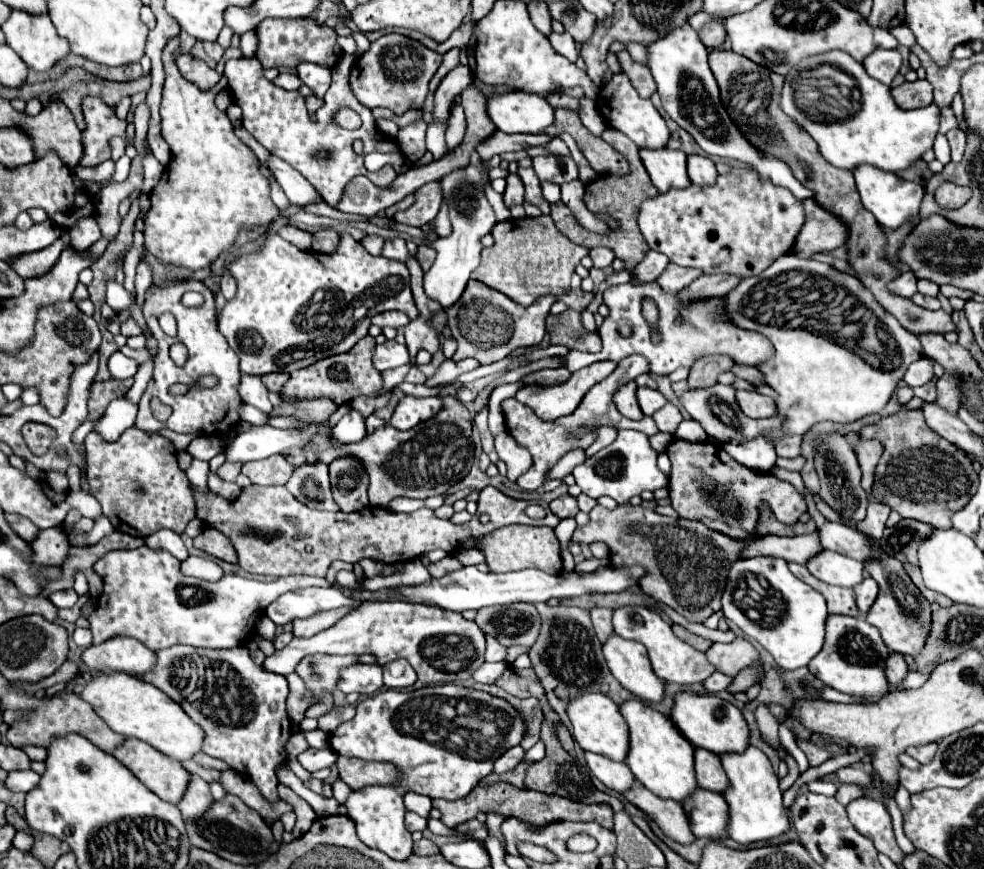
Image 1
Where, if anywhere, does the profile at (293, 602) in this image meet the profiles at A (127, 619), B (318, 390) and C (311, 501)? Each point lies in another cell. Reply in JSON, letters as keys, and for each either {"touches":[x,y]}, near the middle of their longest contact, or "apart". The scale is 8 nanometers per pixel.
{"A":{"touches":[277,597]},"B":"apart","C":"apart"}

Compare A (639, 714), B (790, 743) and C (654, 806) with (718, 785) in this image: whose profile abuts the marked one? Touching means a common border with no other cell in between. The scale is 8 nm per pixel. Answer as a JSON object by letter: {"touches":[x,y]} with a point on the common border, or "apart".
{"A":{"touches":[694,769]},"B":"apart","C":"apart"}

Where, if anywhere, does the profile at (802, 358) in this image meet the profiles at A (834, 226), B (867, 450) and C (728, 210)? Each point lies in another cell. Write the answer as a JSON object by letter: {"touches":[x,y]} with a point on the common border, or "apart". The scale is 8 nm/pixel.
{"A":{"touches":[800,257]},"B":"apart","C":{"touches":[766,267]}}

